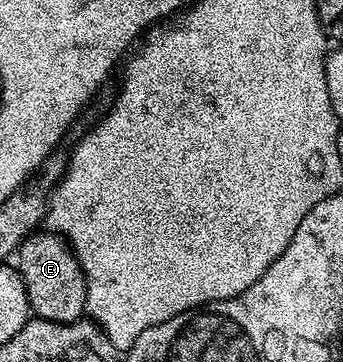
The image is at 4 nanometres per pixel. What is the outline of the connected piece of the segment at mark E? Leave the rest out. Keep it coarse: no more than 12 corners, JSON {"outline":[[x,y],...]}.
{"outline":[[33,233],[18,268],[35,316],[85,316],[84,272],[61,234]]}

